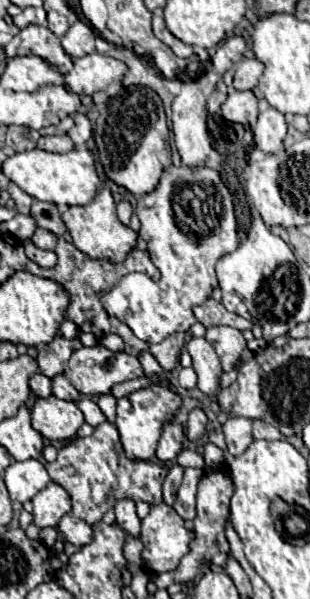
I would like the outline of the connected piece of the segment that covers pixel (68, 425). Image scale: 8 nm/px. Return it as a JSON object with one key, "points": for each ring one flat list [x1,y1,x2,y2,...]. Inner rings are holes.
{"points":[[48,396,48,398,38,398,36,404,34,404,34,408,32,408,32,428,38,430,50,442,72,440,76,436,76,430,82,424,84,424,84,416,78,410,76,402,66,402,66,400,60,400,56,396]]}

